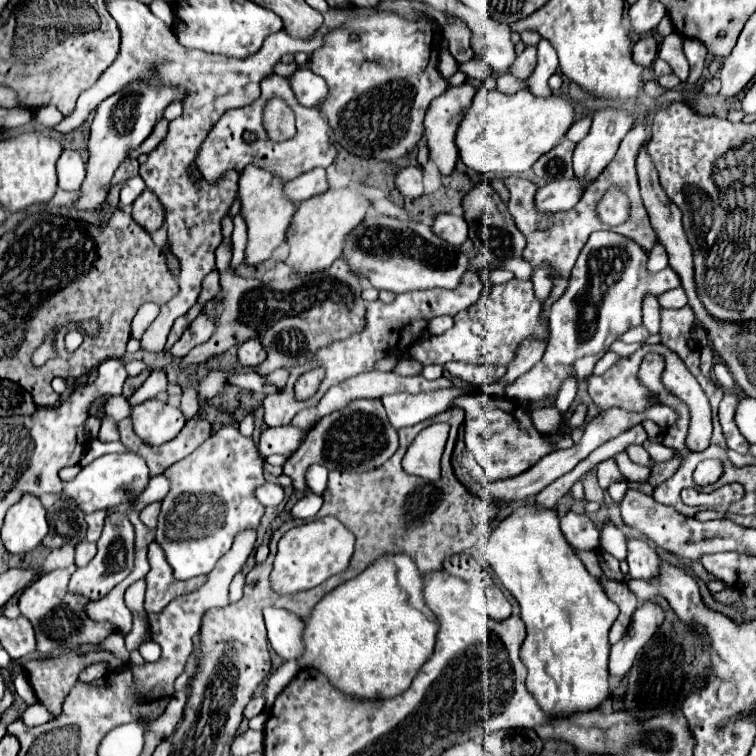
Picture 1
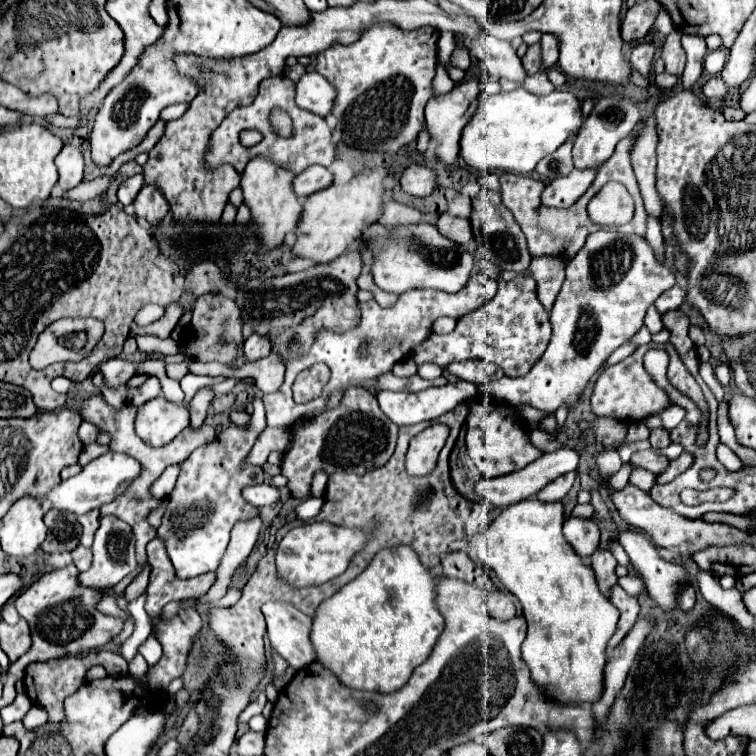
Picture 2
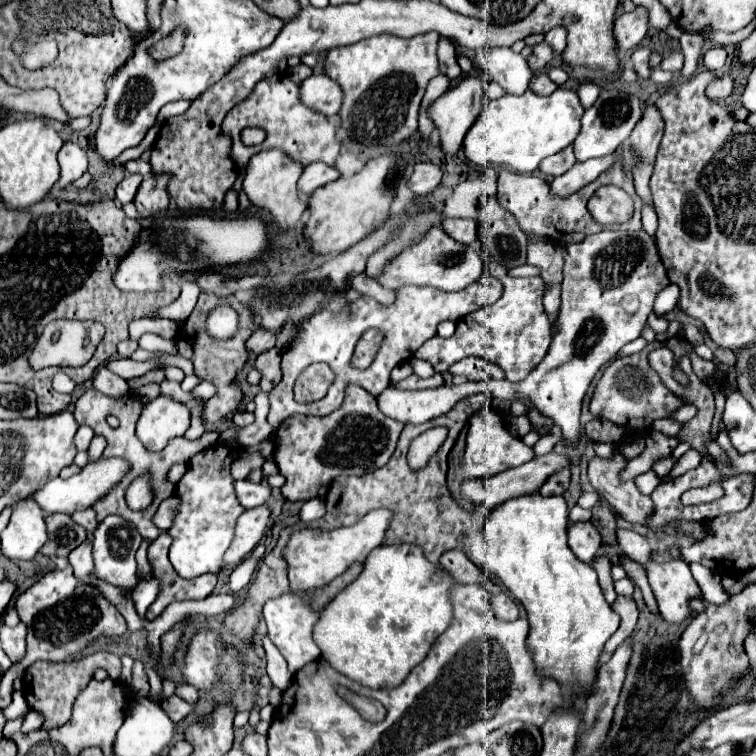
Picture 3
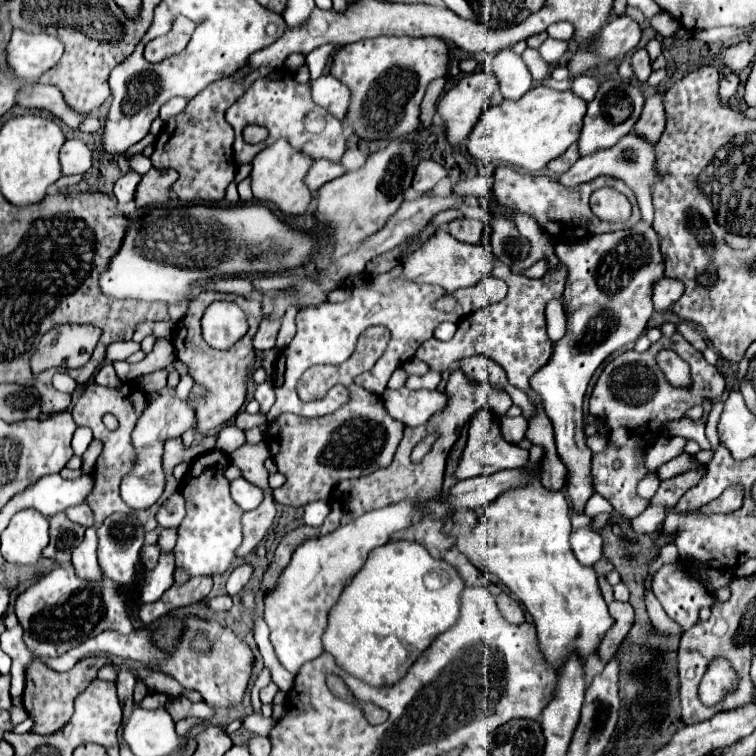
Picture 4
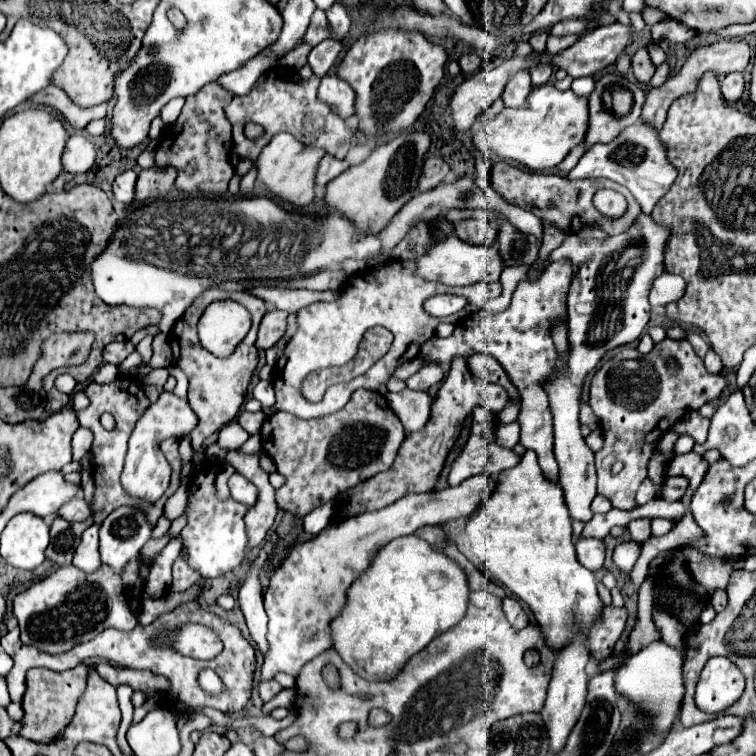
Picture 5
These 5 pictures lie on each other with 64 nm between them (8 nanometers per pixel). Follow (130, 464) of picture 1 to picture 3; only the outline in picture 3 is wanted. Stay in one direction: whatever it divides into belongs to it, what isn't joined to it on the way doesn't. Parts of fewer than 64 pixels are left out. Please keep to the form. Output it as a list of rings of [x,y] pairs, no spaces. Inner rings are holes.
[[[98,458],[96,462],[88,462],[76,476],[72,476],[68,480],[62,480],[62,478],[50,480],[32,498],[40,504],[40,508],[46,514],[52,514],[52,512],[66,512],[66,514],[78,512],[78,510],[94,506],[94,502],[104,498],[128,472],[130,472],[130,464],[124,458]]]

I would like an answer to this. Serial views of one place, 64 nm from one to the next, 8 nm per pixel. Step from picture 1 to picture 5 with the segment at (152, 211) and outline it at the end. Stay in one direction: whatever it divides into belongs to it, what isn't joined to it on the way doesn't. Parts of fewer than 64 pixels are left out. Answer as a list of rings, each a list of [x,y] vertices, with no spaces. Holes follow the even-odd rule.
[[[148,168],[142,170],[136,184],[136,200],[138,202],[152,202],[166,198],[168,190],[174,186],[176,168]]]

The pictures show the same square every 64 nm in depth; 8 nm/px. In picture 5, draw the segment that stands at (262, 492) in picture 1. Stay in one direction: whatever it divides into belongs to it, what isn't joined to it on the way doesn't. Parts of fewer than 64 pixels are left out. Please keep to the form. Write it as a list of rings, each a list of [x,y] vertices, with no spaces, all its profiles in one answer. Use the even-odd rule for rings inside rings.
[[[238,472],[228,480],[228,488],[232,492],[232,498],[236,502],[242,502],[248,508],[252,508],[256,504],[256,500],[258,500],[256,486],[252,482],[248,482],[244,476],[240,476]]]

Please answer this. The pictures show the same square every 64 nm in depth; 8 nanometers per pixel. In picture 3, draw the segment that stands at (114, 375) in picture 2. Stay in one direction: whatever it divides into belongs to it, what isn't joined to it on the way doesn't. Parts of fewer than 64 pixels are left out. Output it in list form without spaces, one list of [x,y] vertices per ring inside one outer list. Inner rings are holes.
[[[114,358],[106,364],[106,368],[114,374],[118,374],[120,378],[124,380],[132,380],[136,376],[142,376],[146,374],[148,370],[152,370],[154,366],[162,366],[162,362],[158,360],[148,360],[148,362],[136,362],[136,360],[130,360],[130,358]]]

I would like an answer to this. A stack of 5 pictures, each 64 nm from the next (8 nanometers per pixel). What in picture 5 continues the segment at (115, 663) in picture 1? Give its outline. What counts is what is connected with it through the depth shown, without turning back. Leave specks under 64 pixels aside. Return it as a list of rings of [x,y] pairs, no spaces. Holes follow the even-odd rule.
[[[78,664],[72,670],[66,672],[52,672],[46,668],[30,668],[26,674],[26,694],[24,694],[24,728],[20,736],[30,738],[34,742],[52,742],[58,738],[58,734],[68,726],[68,722],[74,716],[74,708],[78,704],[78,698],[82,696],[86,688],[88,678],[88,664]]]

